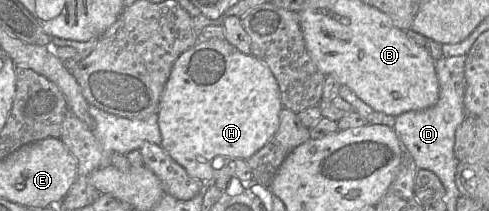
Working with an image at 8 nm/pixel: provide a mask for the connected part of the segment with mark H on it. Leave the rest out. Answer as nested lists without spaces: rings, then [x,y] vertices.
[[[212,38],[207,41],[199,41],[191,48],[184,51],[173,64],[170,76],[161,95],[159,108],[157,111],[158,124],[162,136],[161,146],[163,149],[179,164],[187,173],[201,181],[203,184],[212,183],[215,169],[212,167],[212,161],[216,156],[225,158],[240,158],[247,160],[274,136],[279,128],[279,114],[283,105],[280,98],[280,90],[276,78],[269,67],[254,55],[246,55],[231,45],[226,39]]]

